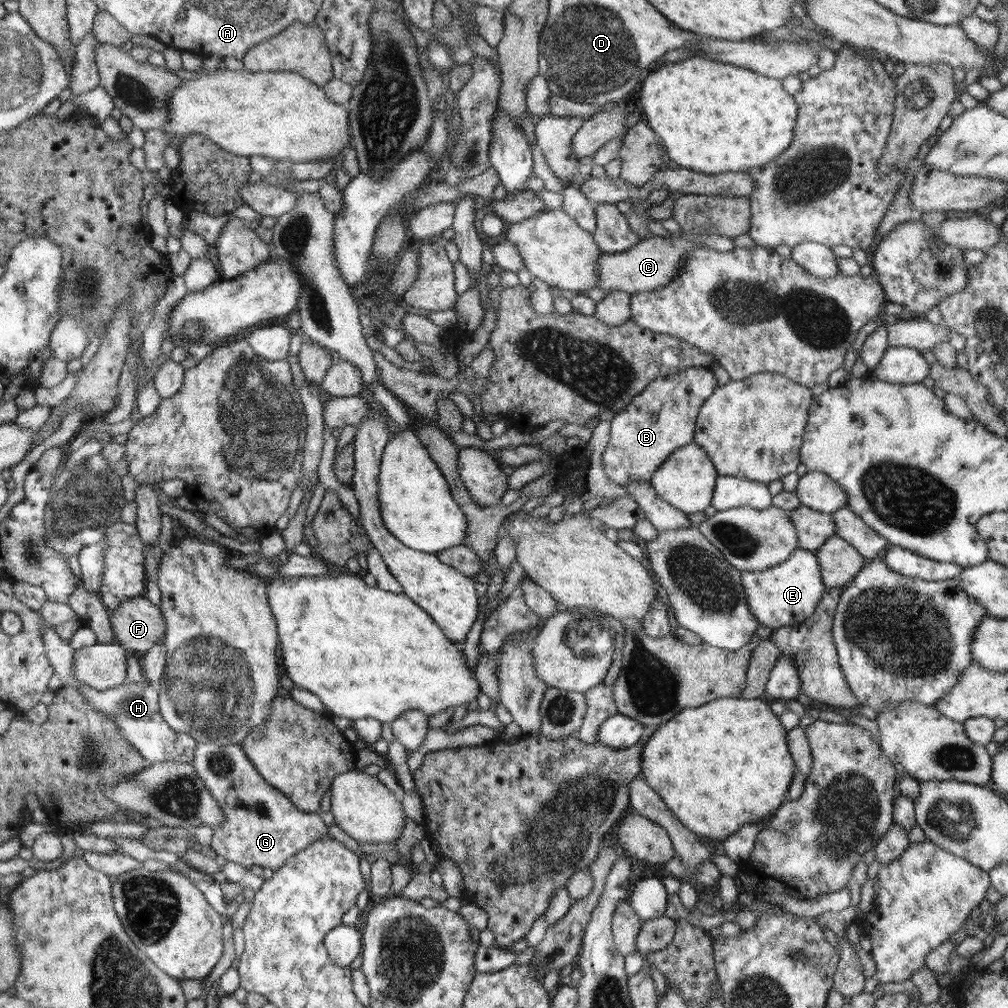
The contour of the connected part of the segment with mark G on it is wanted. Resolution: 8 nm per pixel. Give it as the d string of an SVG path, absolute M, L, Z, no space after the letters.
M197 743L192 765L222 812L223 822L214 831L210 846L214 848L217 855L224 857L226 862L244 866L244 868L256 865L262 866L263 869L270 868L270 870L277 871L294 854L327 835L329 827L324 824L319 813L303 812L295 808L290 799L261 777L260 772L256 770L254 763L250 761L240 743L226 746Z

